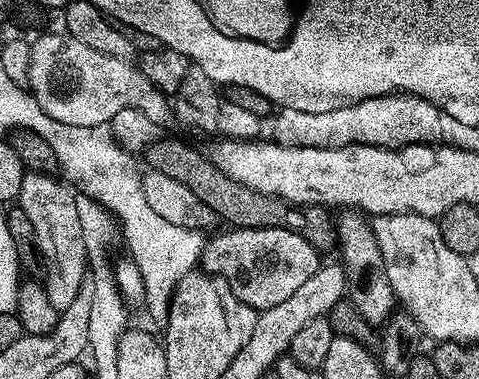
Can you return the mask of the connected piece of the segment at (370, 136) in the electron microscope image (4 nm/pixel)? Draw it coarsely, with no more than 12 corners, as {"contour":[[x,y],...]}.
{"contour":[[406,93],[274,112],[286,147],[406,147],[439,139],[441,112]]}

